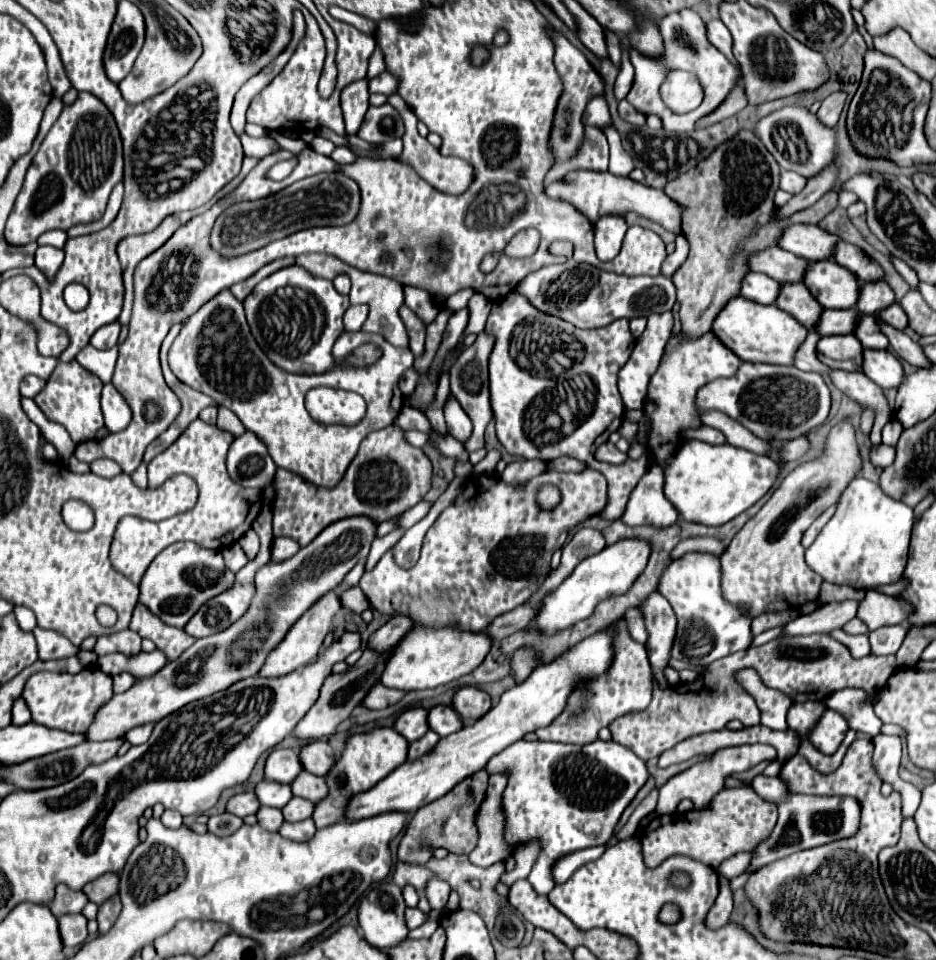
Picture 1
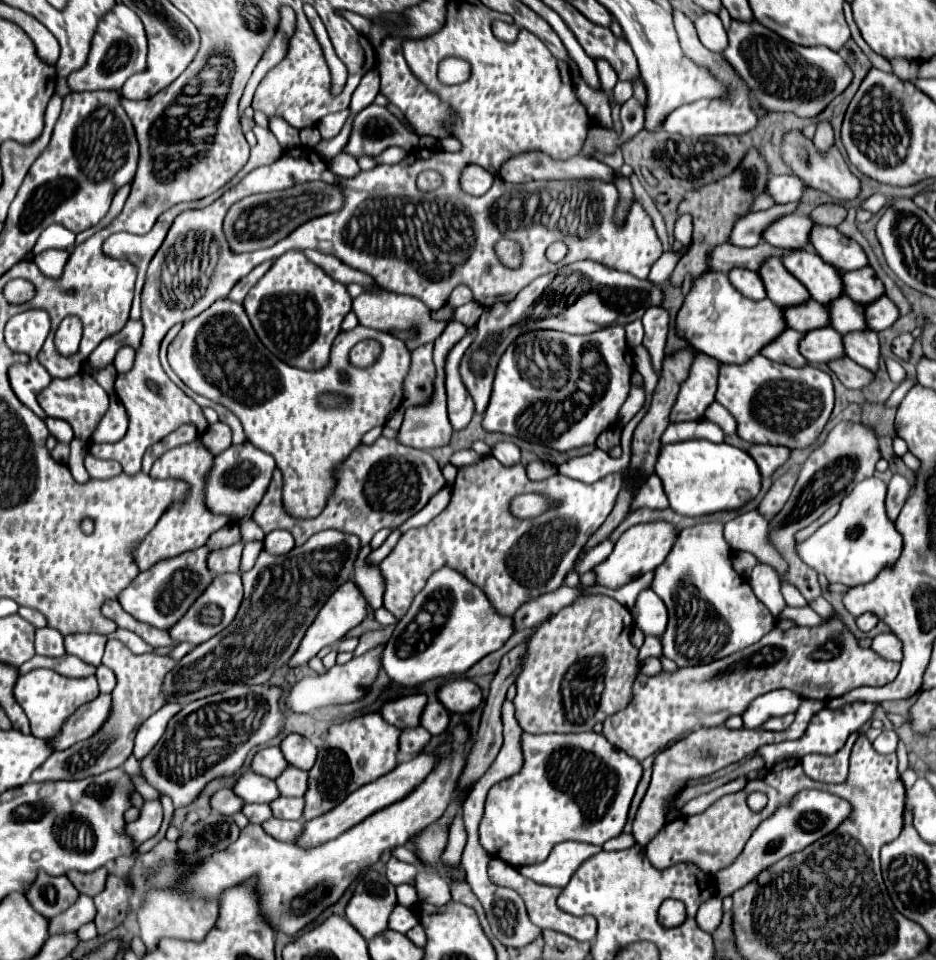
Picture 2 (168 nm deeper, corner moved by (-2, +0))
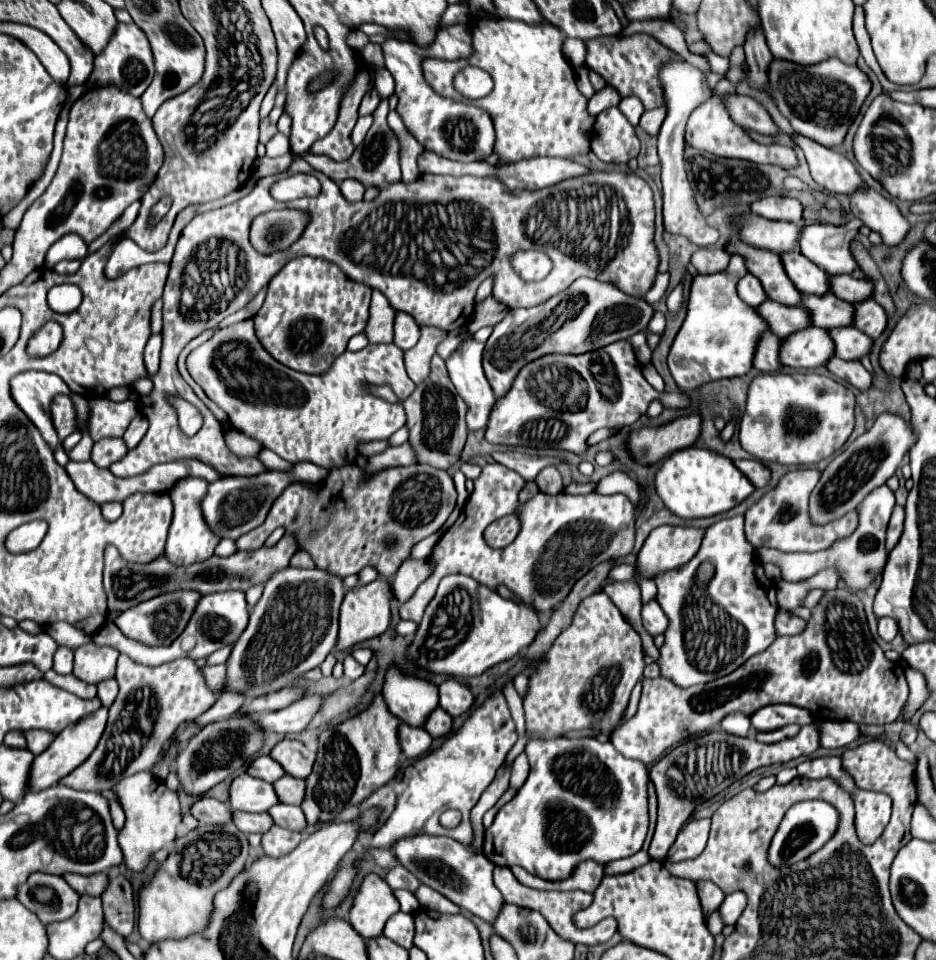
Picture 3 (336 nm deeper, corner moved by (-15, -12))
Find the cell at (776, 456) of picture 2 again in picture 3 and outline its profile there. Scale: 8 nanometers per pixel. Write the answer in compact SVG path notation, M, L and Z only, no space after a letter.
M736 460L734 462L738 470L742 470L748 480L756 486L756 488L764 488L770 484L770 478L772 478L772 470L768 466L764 466L762 462L758 460Z

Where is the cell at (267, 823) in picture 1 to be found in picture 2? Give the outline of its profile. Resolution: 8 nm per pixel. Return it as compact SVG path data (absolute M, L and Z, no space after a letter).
M243 804L241 812L247 816L251 824L263 824L267 818L273 816L269 804Z

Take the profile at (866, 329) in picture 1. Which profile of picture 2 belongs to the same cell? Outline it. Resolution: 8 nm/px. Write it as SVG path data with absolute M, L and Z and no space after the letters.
M839 296L835 302L827 304L829 312L829 324L835 328L839 334L847 334L853 330L865 330L865 318L863 318L863 306L853 302L847 296Z

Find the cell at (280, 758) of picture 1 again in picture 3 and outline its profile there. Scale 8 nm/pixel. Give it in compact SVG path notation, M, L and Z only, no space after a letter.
M260 756L250 764L248 774L254 776L254 778L260 778L260 780L266 780L266 782L274 784L276 780L280 780L284 776L284 768L278 762L274 762L274 758Z

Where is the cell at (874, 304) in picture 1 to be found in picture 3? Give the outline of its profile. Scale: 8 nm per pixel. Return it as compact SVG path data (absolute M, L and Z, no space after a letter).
M856 270L854 274L830 276L830 290L838 298L842 298L846 302L852 302L852 304L870 300L874 296L874 284L860 270Z

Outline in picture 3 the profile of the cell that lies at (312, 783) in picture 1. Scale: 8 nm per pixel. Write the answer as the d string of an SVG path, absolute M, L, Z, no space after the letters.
M282 776L280 780L276 780L276 782L274 782L274 790L276 790L276 794L278 794L280 802L300 806L300 802L304 802L306 782L304 782L304 780L300 780L300 778Z

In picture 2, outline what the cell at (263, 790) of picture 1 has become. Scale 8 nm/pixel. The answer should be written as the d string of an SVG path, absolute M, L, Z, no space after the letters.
M247 770L237 778L237 782L233 784L233 792L243 798L243 802L257 804L269 804L271 800L275 800L275 796L279 796L275 782L255 774L253 770Z

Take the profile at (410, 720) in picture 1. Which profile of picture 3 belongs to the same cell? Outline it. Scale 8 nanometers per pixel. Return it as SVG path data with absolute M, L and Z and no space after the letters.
M396 666L386 674L382 696L388 710L410 726L424 726L428 716L438 708L438 688L426 680L404 676Z

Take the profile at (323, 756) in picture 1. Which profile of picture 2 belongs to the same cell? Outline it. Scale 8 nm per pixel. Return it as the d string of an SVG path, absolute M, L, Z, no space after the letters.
M299 734L285 736L279 748L281 748L281 752L283 752L283 756L285 756L289 766L309 770L315 764L317 748L307 738L303 738Z

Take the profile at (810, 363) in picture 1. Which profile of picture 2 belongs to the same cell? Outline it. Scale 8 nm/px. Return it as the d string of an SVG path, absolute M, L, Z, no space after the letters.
M787 328L775 340L771 340L767 346L763 346L763 350L759 354L773 362L785 362L789 366L805 366L807 360L801 358L799 348L797 348L801 336L803 336L801 332Z

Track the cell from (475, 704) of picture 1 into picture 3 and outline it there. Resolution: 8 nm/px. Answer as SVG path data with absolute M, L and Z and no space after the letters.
M450 678L440 684L440 708L444 708L452 718L468 712L472 704L474 704L472 692L466 686L458 684L458 680Z

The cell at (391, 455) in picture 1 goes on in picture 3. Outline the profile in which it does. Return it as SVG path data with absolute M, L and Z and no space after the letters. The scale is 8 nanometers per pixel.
M346 464L332 468L324 482L314 484L314 488L308 482L290 484L272 504L266 522L240 536L236 544L238 550L258 550L270 532L284 528L324 570L350 576L364 566L374 566L382 578L390 578L416 542L442 528L454 506L456 488L446 470L412 464L366 474L360 466Z

